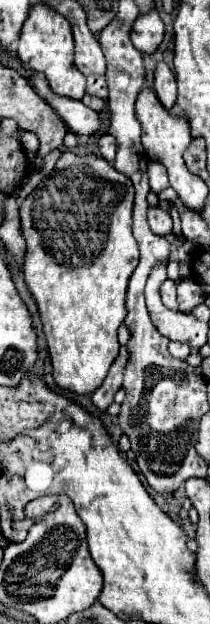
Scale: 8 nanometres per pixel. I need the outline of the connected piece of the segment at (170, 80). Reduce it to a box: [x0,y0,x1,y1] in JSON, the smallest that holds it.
[154,62,176,110]

